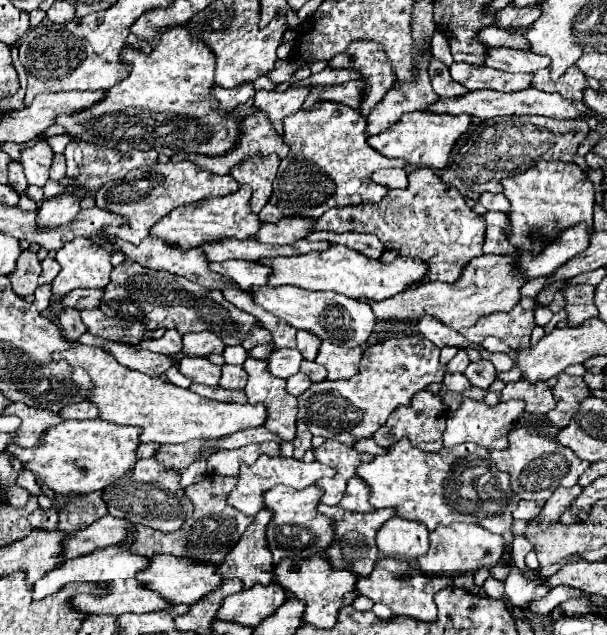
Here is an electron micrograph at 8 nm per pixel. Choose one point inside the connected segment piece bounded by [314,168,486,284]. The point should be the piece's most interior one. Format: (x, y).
(429, 220)

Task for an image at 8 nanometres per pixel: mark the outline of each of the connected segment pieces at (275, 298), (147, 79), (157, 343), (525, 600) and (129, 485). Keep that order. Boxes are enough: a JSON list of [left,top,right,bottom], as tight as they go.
[[250,284,374,346],[54,28,238,156],[134,330,182,356],[504,566,546,608],[102,458,192,532]]

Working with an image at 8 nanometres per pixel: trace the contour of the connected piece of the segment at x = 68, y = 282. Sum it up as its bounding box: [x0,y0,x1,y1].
[52,238,110,298]

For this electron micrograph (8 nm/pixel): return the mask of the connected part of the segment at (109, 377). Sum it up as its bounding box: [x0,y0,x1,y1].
[52,344,266,444]

